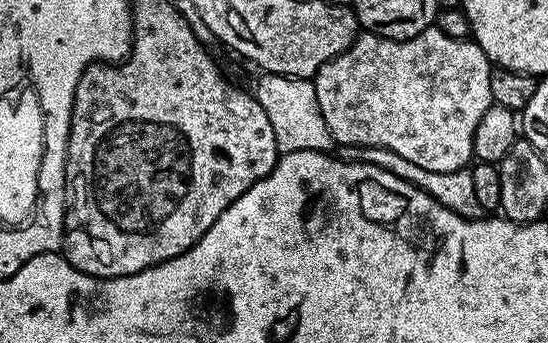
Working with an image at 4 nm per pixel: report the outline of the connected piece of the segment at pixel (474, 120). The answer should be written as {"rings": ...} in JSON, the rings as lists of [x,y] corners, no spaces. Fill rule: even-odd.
{"rings":[[[437,25],[425,27],[414,39],[385,39],[369,33],[359,34],[352,46],[330,59],[312,82],[316,101],[335,144],[383,147],[400,154],[421,169],[452,173],[469,168],[474,159],[474,138],[480,117],[494,103],[490,58],[469,38],[448,37]]]}

